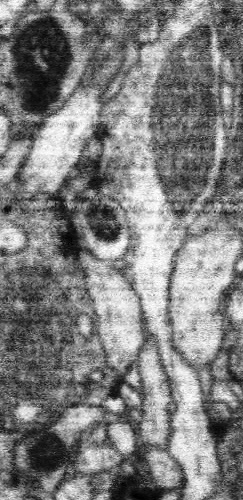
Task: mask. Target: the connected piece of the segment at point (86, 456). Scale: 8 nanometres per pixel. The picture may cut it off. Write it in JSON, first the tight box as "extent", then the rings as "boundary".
{"extent":[74,437,126,475],"boundary":[[[83,437],[78,444],[74,456],[74,470],[79,474],[96,475],[98,472],[110,470],[122,463],[126,458],[109,443],[109,438],[101,445],[93,445],[87,437]]]}

